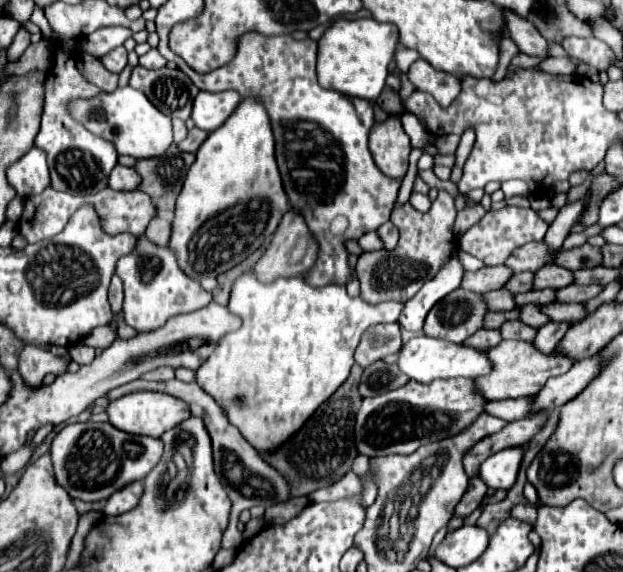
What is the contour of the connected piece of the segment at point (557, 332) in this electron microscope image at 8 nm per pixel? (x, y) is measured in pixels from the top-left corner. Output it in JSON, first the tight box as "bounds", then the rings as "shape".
{"bounds":[533,323,569,355],"shape":[[[545,323],[543,327],[537,329],[537,335],[535,335],[535,339],[533,339],[533,345],[535,345],[541,353],[549,355],[549,353],[557,347],[559,339],[565,335],[567,329],[569,329],[569,323]]]}

